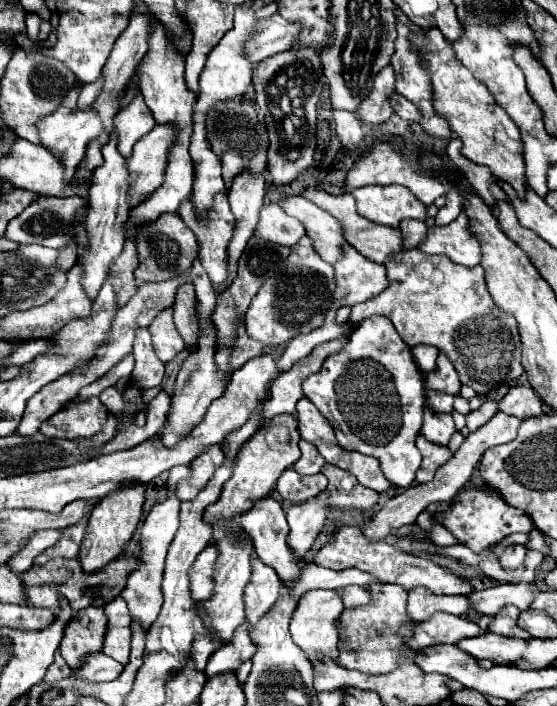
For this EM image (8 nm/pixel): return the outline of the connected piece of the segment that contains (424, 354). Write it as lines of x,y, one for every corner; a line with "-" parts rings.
417,345
412,349
412,355
416,357
416,361
418,361
420,369
422,369
424,373
428,373
428,371
432,371
432,369
434,369
434,357
438,355
438,351
436,351
434,347

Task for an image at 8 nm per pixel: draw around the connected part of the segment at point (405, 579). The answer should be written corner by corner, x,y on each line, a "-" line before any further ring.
340,527
340,531
334,533
334,539
322,547
320,557
324,557
324,559
314,559
314,563
324,565
328,569
336,569
336,571
346,569
346,567
356,567
360,571
372,573
374,577
380,577
384,583
402,585
406,591
410,591
414,587
426,587
436,595
468,595
470,593
468,583
460,581
454,573
450,573
448,569
444,569
428,559
404,553
404,551
396,549
394,545
388,545
386,541
378,541
376,545
368,545
368,541
360,541
358,527

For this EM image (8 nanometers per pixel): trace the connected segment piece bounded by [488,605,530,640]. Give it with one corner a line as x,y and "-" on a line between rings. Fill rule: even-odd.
508,605
508,609
514,609
516,613
506,613
506,609
504,609
504,613
498,613
498,615
494,617
494,621
490,623
488,631
498,633
498,635
504,635
504,633
506,633
505,636
508,637
517,637
528,640
530,638
530,634
523,631
520,627
518,627
518,625
516,625
516,619
518,619
520,609
512,607
512,605

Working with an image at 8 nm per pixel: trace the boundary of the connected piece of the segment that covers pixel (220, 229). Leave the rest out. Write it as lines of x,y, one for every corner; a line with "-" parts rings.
220,197
216,201
216,213
212,213
212,225
208,229
200,229
196,221
192,221
192,205
188,205
188,199
184,205
180,205
178,215
186,221
186,225
194,231
200,247
200,261
204,261
204,269
216,287
226,287
230,273
228,273
228,243
232,239
236,219
230,211
228,199

